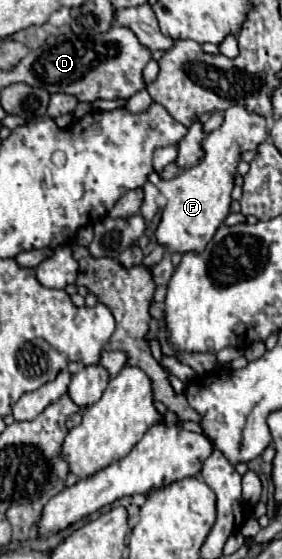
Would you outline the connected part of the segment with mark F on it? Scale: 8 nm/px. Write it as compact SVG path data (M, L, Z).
M233 106L225 110L225 122L219 130L213 130L203 140L205 156L203 160L183 170L169 182L161 182L159 190L167 198L165 208L161 210L161 222L157 226L157 242L167 252L187 254L187 252L203 252L209 240L215 236L219 224L229 214L231 190L235 180L235 166L239 162L239 154L245 150L255 150L265 140L265 118L257 114L249 114L243 106Z

